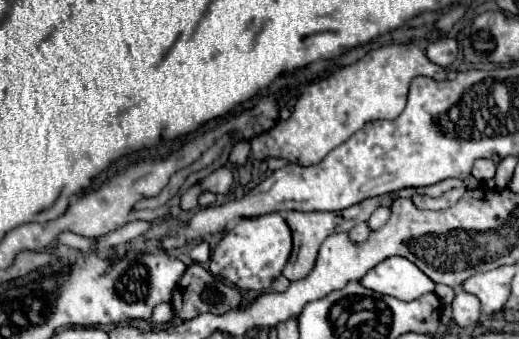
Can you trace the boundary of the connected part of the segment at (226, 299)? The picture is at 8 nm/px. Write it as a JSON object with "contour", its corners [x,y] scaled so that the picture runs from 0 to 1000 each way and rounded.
{"contour":[[[368,776],[360,788],[360,799],[353,805],[353,817],[333,864],[333,882],[329,882],[329,900],[333,900],[337,929],[345,941],[372,941],[387,923],[430,929],[430,923],[441,923],[449,912],[461,912],[468,894],[472,894],[472,870],[457,847],[441,841],[434,823],[426,823],[418,811],[407,811],[407,799],[399,799],[383,776]]]}

